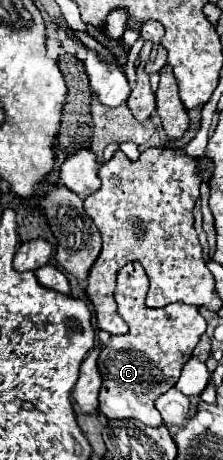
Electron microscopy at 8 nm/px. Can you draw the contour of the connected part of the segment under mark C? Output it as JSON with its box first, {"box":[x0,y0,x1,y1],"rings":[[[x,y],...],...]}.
{"box":[99,263,205,427],"rings":[[[127,263],[119,275],[117,275],[117,289],[115,289],[115,301],[119,303],[119,313],[129,325],[127,335],[115,335],[111,337],[111,343],[101,349],[99,355],[99,371],[103,377],[103,387],[99,393],[99,409],[109,419],[125,419],[135,417],[143,421],[149,427],[157,427],[163,423],[161,413],[155,409],[155,399],[175,387],[183,365],[191,359],[195,345],[199,343],[199,337],[205,333],[205,319],[199,315],[199,309],[195,305],[187,303],[171,303],[163,309],[149,309],[145,305],[147,295],[147,275],[139,263]]]}

